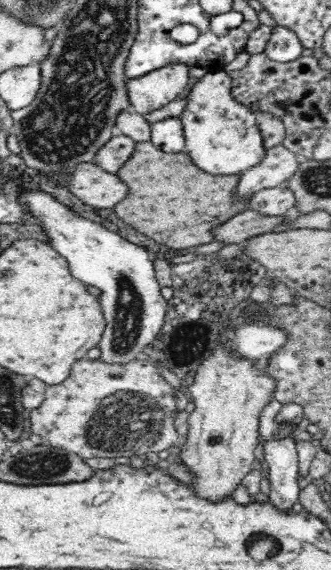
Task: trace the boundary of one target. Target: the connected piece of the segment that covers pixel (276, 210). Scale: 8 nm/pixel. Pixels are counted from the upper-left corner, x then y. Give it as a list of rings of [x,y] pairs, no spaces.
[[[285,184],[257,191],[248,203],[248,209],[267,217],[282,216],[294,206],[293,192]]]

